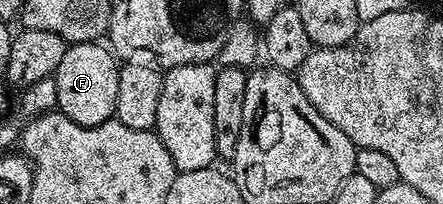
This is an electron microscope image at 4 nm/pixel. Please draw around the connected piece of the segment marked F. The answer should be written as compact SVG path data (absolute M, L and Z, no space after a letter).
M76 42L67 45L64 60L60 60L53 76L58 95L57 109L68 120L81 126L104 124L114 118L118 67L115 55L98 42Z

